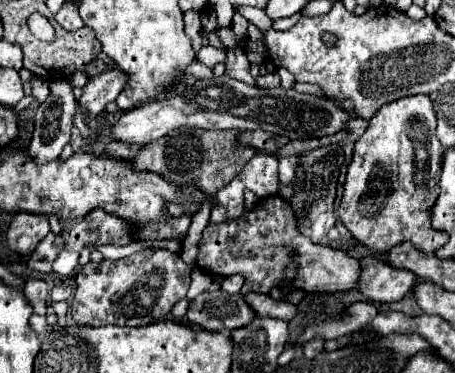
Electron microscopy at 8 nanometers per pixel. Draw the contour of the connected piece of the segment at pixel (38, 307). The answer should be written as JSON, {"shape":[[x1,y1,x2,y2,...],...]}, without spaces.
{"shape":[[30,279,30,281,26,281,24,297,26,297,26,301,32,305,32,311,34,311,36,315,46,315,48,287,46,287,44,281,38,281,38,279]]}

